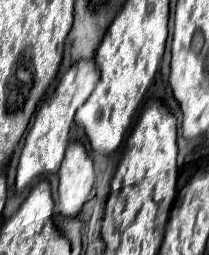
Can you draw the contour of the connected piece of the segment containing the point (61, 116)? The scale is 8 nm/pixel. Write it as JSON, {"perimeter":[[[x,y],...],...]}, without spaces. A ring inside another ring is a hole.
{"perimeter":[[[77,61],[59,81],[55,93],[51,97],[47,97],[41,107],[35,113],[35,123],[31,127],[31,131],[25,137],[25,145],[21,151],[21,159],[19,159],[19,167],[17,167],[17,191],[23,193],[25,187],[39,175],[45,173],[57,173],[65,155],[65,149],[69,145],[69,129],[75,117],[75,111],[89,99],[95,83],[97,83],[97,67],[95,61]]]}

